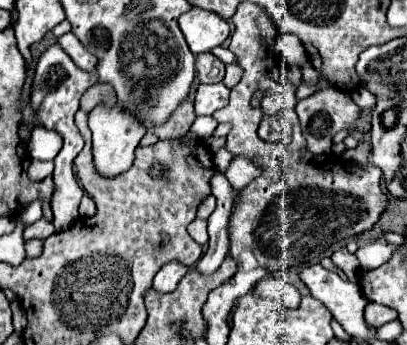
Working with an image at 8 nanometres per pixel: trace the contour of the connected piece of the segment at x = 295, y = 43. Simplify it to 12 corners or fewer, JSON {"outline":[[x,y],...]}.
{"outline":[[280,34],[276,52],[288,62],[304,60],[304,48],[292,34]]}

